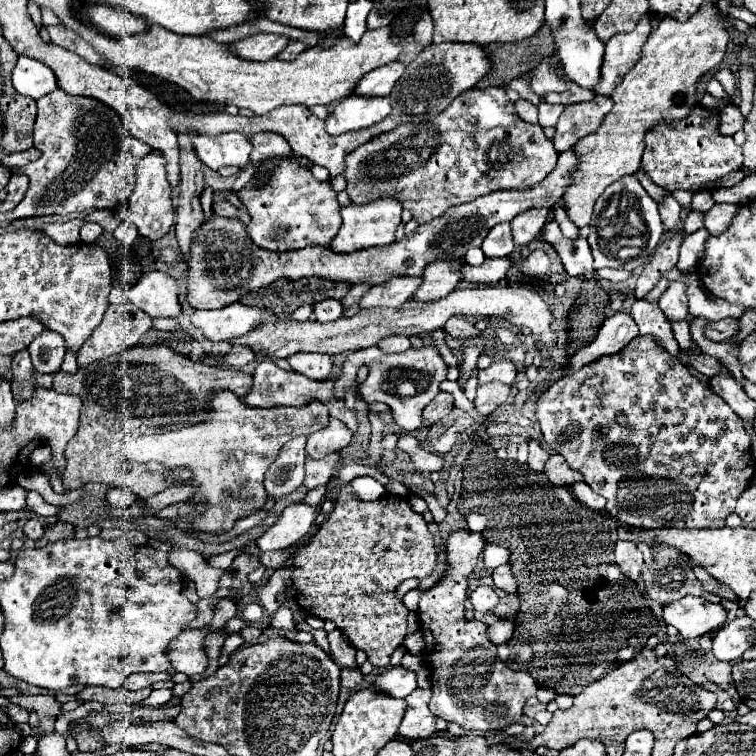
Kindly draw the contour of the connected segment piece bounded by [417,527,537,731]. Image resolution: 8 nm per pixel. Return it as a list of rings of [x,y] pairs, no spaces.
[[[451,529],[449,537],[445,539],[447,549],[447,569],[443,577],[429,587],[427,591],[421,591],[419,601],[419,621],[421,621],[421,633],[425,639],[425,657],[431,665],[431,681],[433,681],[433,697],[431,697],[431,711],[437,717],[443,717],[445,721],[455,721],[463,729],[469,731],[487,731],[487,729],[505,729],[511,723],[519,721],[523,705],[527,697],[535,695],[537,685],[533,683],[533,677],[525,671],[513,671],[509,669],[495,651],[495,645],[491,643],[487,635],[487,625],[477,620],[465,621],[463,617],[463,601],[467,599],[467,577],[475,571],[477,559],[483,553],[487,541],[483,533],[475,533],[469,529]]]

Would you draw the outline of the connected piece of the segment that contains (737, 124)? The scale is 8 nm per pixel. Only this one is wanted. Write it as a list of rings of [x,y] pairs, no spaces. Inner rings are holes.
[[[729,103],[723,111],[721,111],[721,125],[719,125],[719,131],[723,135],[735,135],[739,129],[743,129],[743,121],[745,117],[741,115],[739,107]]]

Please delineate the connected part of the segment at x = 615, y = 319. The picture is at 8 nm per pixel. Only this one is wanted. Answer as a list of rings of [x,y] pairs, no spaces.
[[[625,311],[615,313],[613,317],[607,317],[599,329],[599,335],[593,343],[589,343],[587,347],[579,349],[569,361],[569,369],[579,369],[591,361],[595,361],[597,357],[603,355],[613,355],[617,351],[621,351],[631,339],[635,339],[639,335],[639,327],[633,321],[633,317]]]

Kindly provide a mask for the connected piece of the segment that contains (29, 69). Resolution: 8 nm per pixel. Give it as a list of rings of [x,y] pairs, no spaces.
[[[21,55],[13,69],[13,87],[21,95],[39,99],[39,97],[55,91],[59,85],[57,85],[55,73],[43,61]]]

